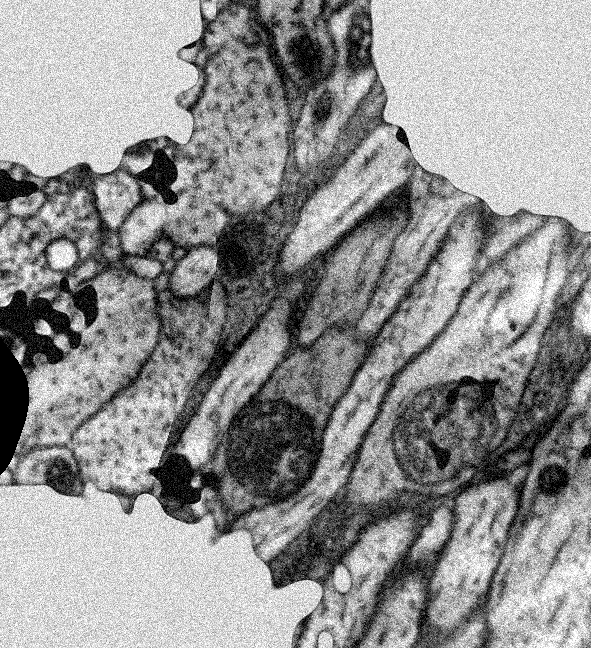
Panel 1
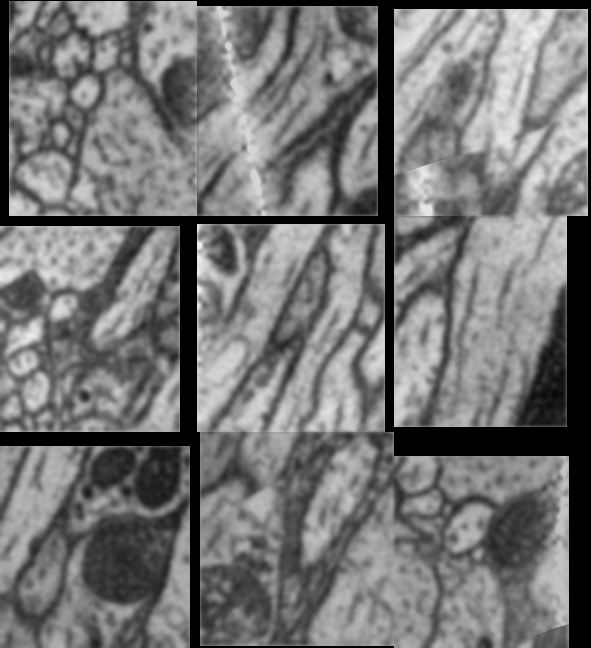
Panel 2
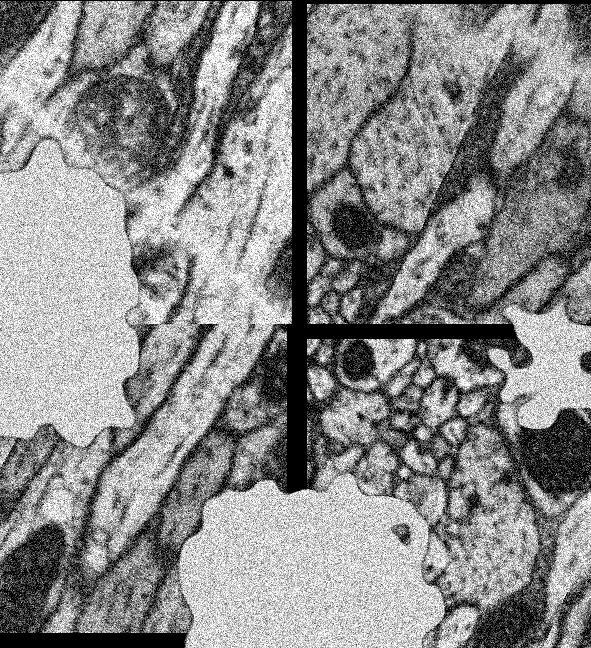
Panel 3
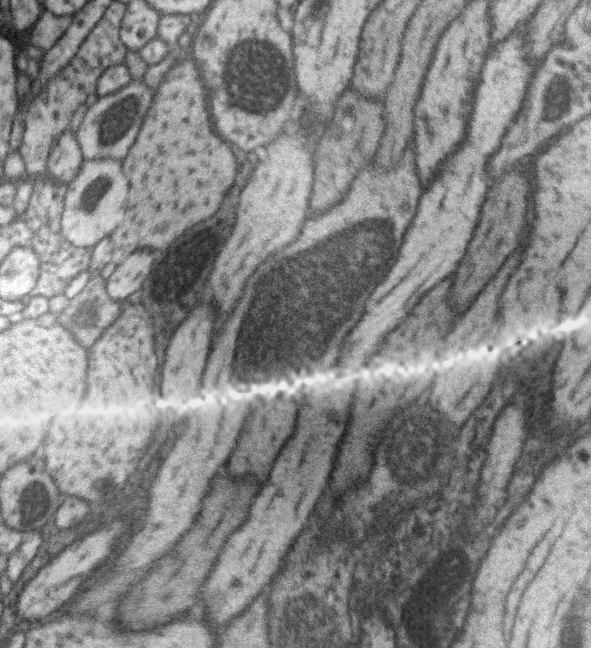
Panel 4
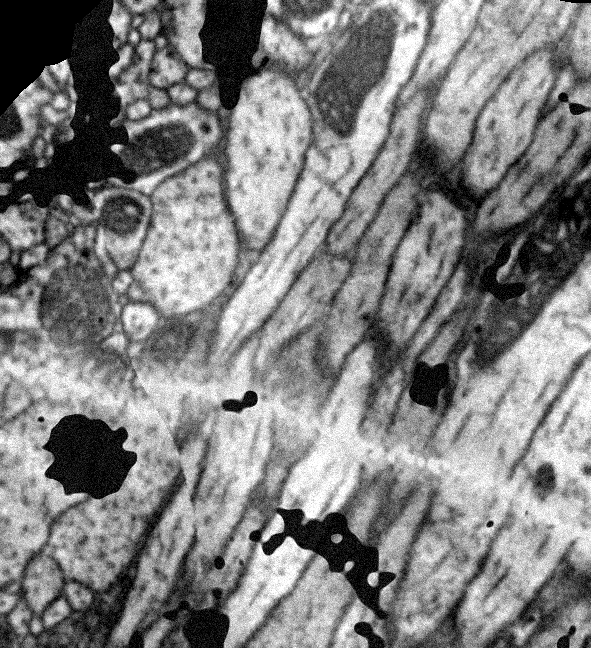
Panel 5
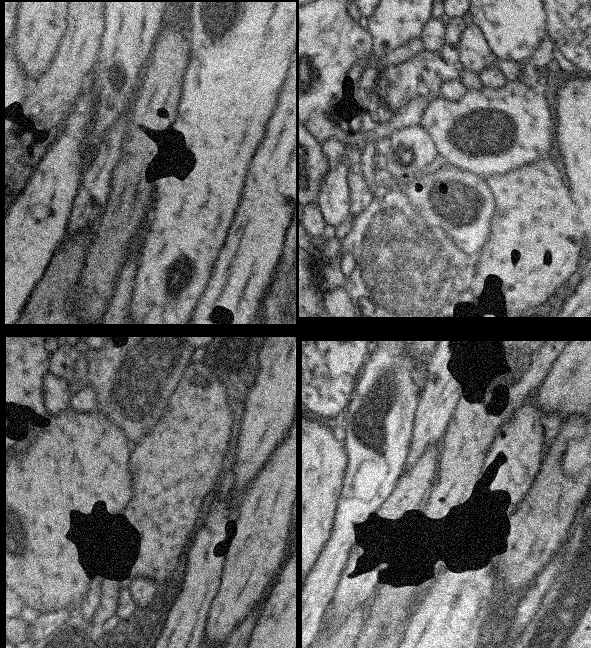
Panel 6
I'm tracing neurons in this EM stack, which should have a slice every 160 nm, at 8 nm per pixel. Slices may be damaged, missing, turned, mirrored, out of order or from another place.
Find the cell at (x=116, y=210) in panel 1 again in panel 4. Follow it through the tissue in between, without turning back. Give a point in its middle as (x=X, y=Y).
(x=66, y=160)

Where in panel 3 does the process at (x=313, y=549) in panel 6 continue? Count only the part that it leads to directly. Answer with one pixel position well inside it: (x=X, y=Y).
(x=557, y=446)

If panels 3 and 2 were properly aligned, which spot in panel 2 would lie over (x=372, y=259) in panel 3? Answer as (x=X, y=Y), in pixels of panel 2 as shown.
(x=46, y=327)

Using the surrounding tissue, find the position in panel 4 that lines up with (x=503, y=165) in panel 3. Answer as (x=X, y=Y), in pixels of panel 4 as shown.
(x=182, y=467)

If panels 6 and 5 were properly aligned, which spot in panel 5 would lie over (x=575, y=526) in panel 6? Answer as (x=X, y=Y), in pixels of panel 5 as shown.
(x=529, y=241)

